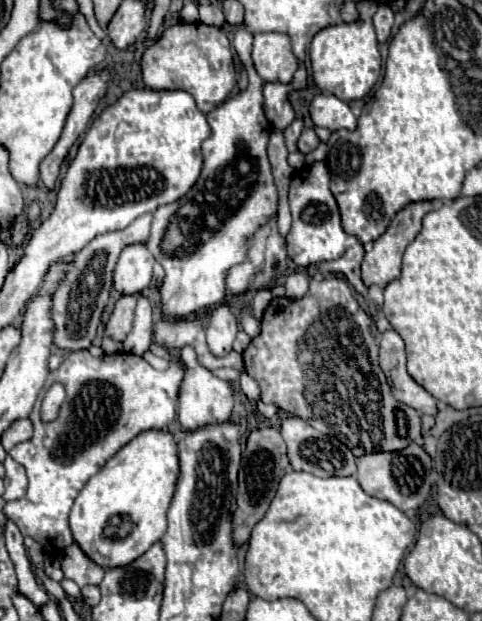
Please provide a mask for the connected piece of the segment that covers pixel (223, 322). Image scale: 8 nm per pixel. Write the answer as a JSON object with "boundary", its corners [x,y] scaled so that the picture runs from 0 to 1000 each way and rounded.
{"boundary":[[[471,488],[442,498],[429,520],[429,556],[442,572],[471,572],[496,533],[496,517]]]}

